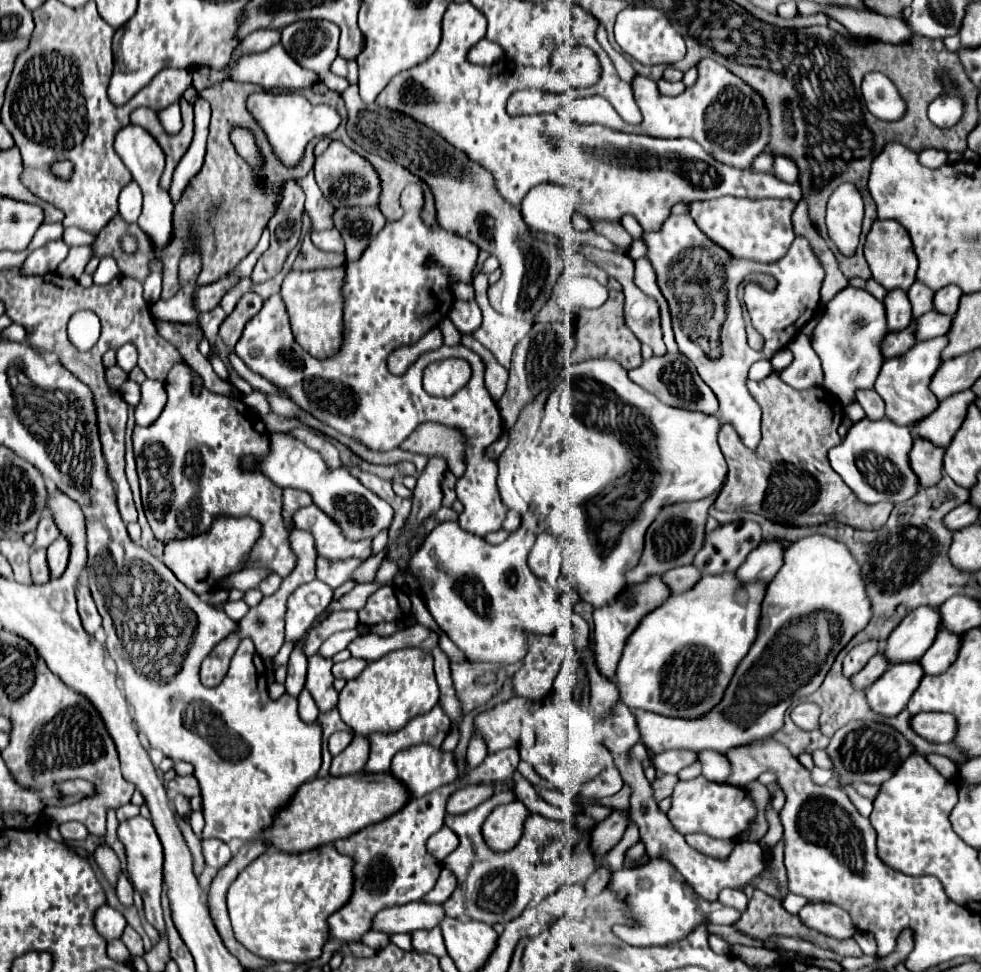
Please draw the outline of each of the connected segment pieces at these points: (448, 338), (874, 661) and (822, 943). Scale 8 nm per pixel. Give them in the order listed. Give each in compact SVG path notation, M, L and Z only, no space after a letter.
M445 318L441 324L439 325L439 328L443 335L443 343L447 346L453 345L453 344L459 344L461 341L461 334L460 332L455 328L454 324L451 322L449 318Z
M877 652L877 654L867 662L867 666L865 666L857 676L853 676L851 680L853 680L853 684L857 684L857 688L863 690L863 688L871 686L887 668L889 668L889 660L885 658L883 652Z
M755 890L755 894L749 900L747 910L743 912L743 916L735 924L735 928L741 930L741 932L745 932L751 938L757 938L757 940L767 940L769 936L793 936L793 938L797 936L797 938L803 938L803 940L807 940L807 942L811 942L811 944L815 944L819 948L833 950L833 952L837 952L841 956L863 956L861 948L855 944L853 938L849 938L849 940L835 940L835 938L829 938L829 936L825 936L825 934L821 934L821 932L805 926L797 914L789 914L783 908L783 904L781 904L779 898L773 898L773 896L765 894L765 892L761 892L761 890Z

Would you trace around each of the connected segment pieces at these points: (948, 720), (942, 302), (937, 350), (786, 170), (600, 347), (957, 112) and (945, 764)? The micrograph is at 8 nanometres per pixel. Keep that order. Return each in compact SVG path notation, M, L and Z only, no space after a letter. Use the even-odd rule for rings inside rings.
M923 712L911 718L913 730L927 742L945 744L957 736L957 718L953 714L941 712Z
M953 284L937 290L935 292L935 310L941 312L941 314L953 316L957 312L957 308L959 308L959 298L961 296L963 296L961 288L957 288Z
M947 336L917 342L915 348L911 348L903 356L891 358L891 360L887 360L883 364L883 370L881 370L879 378L877 378L875 390L885 400L889 420L893 420L899 426L909 426L911 428L913 424L917 424L917 420L927 418L939 406L939 400L929 390L929 382L935 376L935 372L939 370L939 366L943 364L941 352L947 346L947 342L949 342Z
M785 156L775 158L775 172L781 176L781 180L797 180L799 176L797 164L791 158L785 160Z
M609 290L609 300L597 308L597 310L579 310L577 314L577 342L571 350L569 358L571 362L581 362L589 358L611 358L617 360L625 370L633 370L641 366L641 342L635 338L635 334L625 326L623 320L623 292Z
M941 78L945 82L945 92L943 96L937 96L931 104L929 104L929 120L939 126L939 128L951 128L955 126L963 115L963 104L958 90L946 78Z
M927 754L927 760L947 778L953 778L953 774L957 776L957 766L953 760L945 758L945 756L939 756L939 754Z

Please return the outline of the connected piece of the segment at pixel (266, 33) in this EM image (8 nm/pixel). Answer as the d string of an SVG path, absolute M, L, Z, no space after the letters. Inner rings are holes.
M265 28L265 30L255 30L253 34L245 36L241 46L239 46L239 54L249 54L249 52L263 52L267 48L271 48L273 44L279 44L281 40L281 30L271 30L271 28Z

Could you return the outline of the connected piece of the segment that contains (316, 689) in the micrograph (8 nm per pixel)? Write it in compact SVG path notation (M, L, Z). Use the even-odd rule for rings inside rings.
M319 654L309 656L309 672L307 672L307 684L309 692L317 700L317 706L321 712L327 712L327 708L337 706L337 690L333 688L333 674L331 674L333 660L323 658Z

